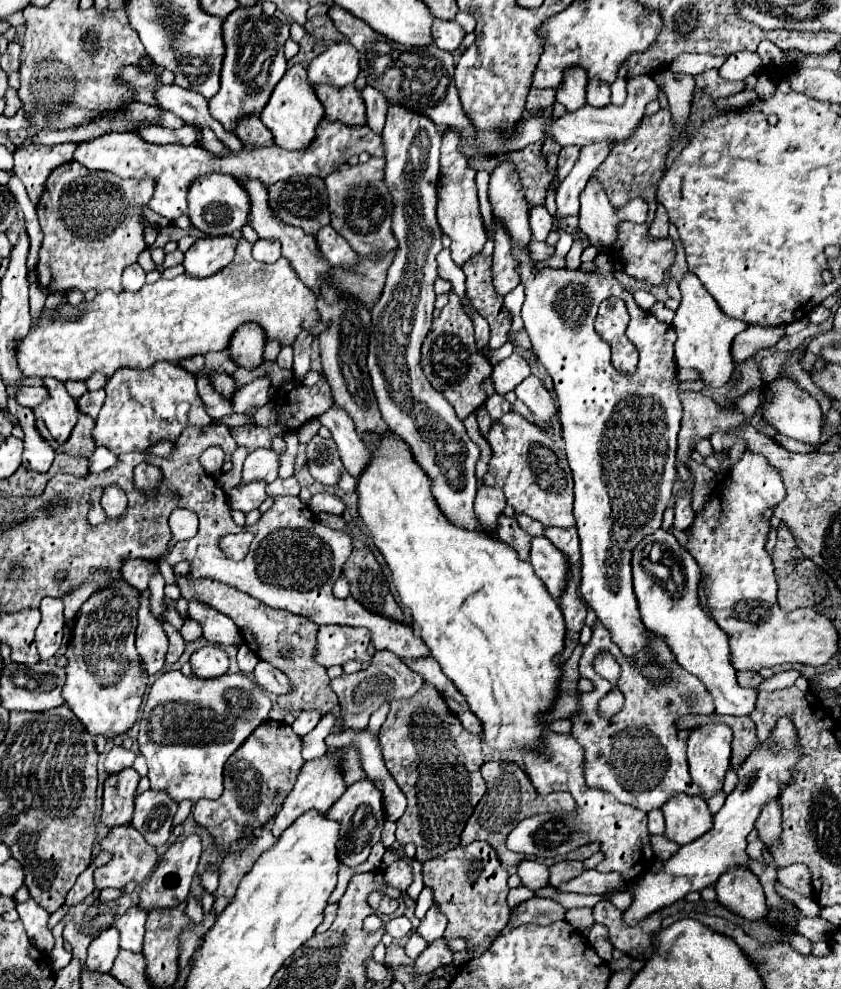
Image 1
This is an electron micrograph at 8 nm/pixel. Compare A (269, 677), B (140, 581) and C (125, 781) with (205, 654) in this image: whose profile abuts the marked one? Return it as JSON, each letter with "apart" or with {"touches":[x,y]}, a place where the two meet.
{"A":"apart","B":"apart","C":"apart"}

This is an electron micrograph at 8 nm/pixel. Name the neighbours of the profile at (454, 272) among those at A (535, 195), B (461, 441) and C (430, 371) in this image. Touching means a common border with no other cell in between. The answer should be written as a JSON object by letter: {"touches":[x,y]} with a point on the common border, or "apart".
{"A":"apart","B":{"touches":[437,265]},"C":{"touches":[458,299]}}

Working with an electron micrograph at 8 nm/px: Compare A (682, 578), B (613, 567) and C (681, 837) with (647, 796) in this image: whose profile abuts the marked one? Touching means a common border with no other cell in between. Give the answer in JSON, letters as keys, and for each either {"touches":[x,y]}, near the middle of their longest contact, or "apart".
{"A":{"touches":[685,669]},"B":{"touches":[632,660]},"C":{"touches":[678,795]}}

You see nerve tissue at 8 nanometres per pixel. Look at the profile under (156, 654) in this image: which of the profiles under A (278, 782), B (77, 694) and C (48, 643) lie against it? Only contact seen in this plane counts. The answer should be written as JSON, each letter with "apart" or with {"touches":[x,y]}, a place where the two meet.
{"A":"apart","B":{"touches":[135,636]},"C":"apart"}

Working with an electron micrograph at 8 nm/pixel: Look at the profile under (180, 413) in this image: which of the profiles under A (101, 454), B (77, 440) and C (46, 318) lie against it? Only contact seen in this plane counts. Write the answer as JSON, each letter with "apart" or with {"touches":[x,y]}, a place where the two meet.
{"A":{"touches":[108,449]},"B":{"touches":[91,433]},"C":{"touches":[145,368]}}

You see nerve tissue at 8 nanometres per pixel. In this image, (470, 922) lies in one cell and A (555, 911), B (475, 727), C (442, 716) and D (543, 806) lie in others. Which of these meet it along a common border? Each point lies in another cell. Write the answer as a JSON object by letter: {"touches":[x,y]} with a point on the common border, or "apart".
{"A":{"touches":[504,926]},"B":"apart","C":{"touches":[441,854]},"D":{"touches":[491,847]}}

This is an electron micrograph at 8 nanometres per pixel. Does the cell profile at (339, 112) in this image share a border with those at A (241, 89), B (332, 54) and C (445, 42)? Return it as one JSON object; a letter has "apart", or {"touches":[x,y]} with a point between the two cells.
{"A":"apart","B":{"touches":[333,86]},"C":"apart"}

